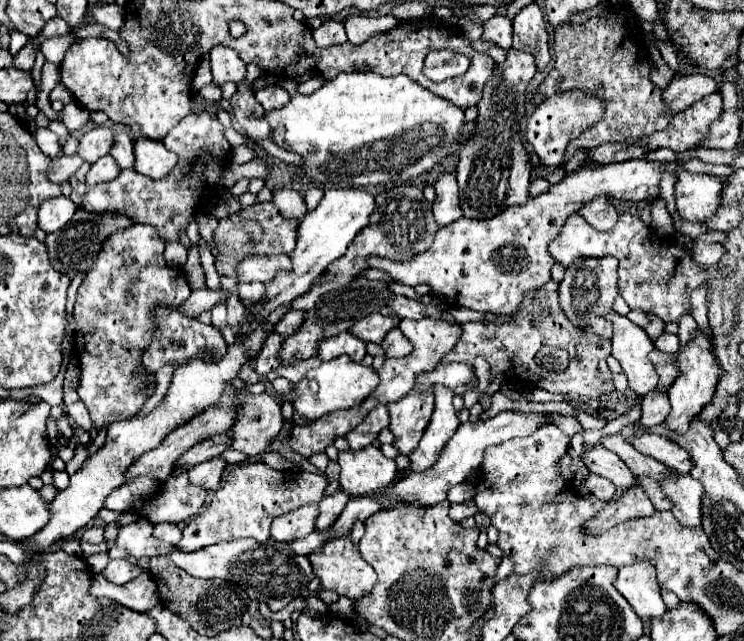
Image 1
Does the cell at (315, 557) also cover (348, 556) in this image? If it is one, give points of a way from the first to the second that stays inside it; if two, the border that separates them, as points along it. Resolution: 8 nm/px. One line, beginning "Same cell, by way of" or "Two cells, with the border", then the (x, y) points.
Same cell, by way of (348, 558)

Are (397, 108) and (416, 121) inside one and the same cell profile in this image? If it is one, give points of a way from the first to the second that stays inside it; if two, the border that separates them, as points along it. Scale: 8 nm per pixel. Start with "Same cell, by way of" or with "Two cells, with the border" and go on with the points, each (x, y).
Same cell, by way of (404, 123)

